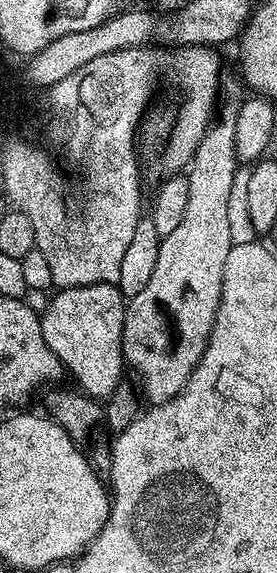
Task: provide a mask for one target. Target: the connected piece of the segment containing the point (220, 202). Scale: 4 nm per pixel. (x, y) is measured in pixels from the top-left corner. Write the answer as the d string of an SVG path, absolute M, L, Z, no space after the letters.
M232 110L225 111L222 113L220 112L219 118L210 126L209 131L206 133L206 135L203 137L203 141L199 141L199 149L195 149L195 153L193 154L193 159L190 161L189 166L187 168L187 178L189 180L189 188L187 189L187 207L186 212L183 213L183 217L179 220L179 225L177 226L172 233L167 233L164 235L164 237L161 240L161 244L159 245L159 258L155 261L155 269L151 272L151 277L147 280L147 286L144 287L143 290L139 293L135 293L131 296L131 298L128 300L127 306L125 308L125 320L123 321L123 341L121 342L121 352L125 355L125 362L128 364L128 366L131 368L134 367L135 370L138 371L139 374L141 374L141 387L140 390L143 392L145 390L145 395L150 400L148 401L150 404L156 405L158 403L165 403L167 402L171 397L175 397L179 394L179 392L182 391L182 389L185 388L187 385L187 381L191 377L191 373L195 369L195 365L198 361L201 360L203 357L203 353L205 352L205 340L209 338L209 333L211 329L213 328L213 322L215 321L215 317L217 316L217 309L219 307L219 301L221 300L221 290L223 289L223 265L227 261L227 253L232 249L233 247L233 241L231 239L230 234L230 224L227 222L227 201L229 201L230 194L231 194L231 183L233 182L235 175L239 171L239 164L236 160L236 155L234 153L234 139L235 139L235 114Z

